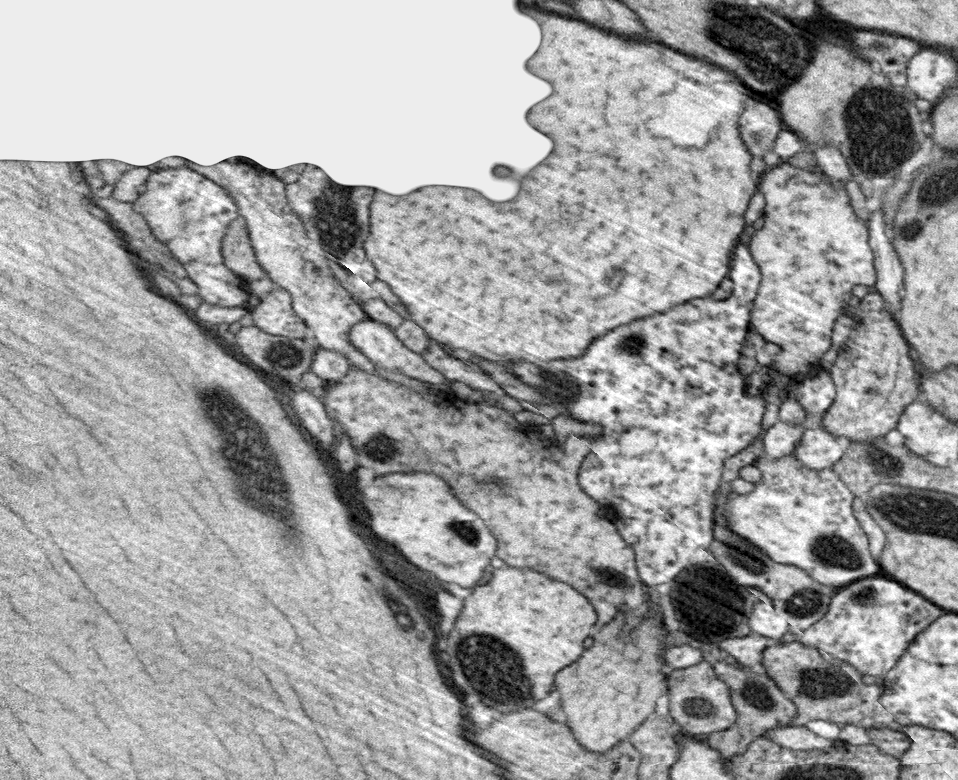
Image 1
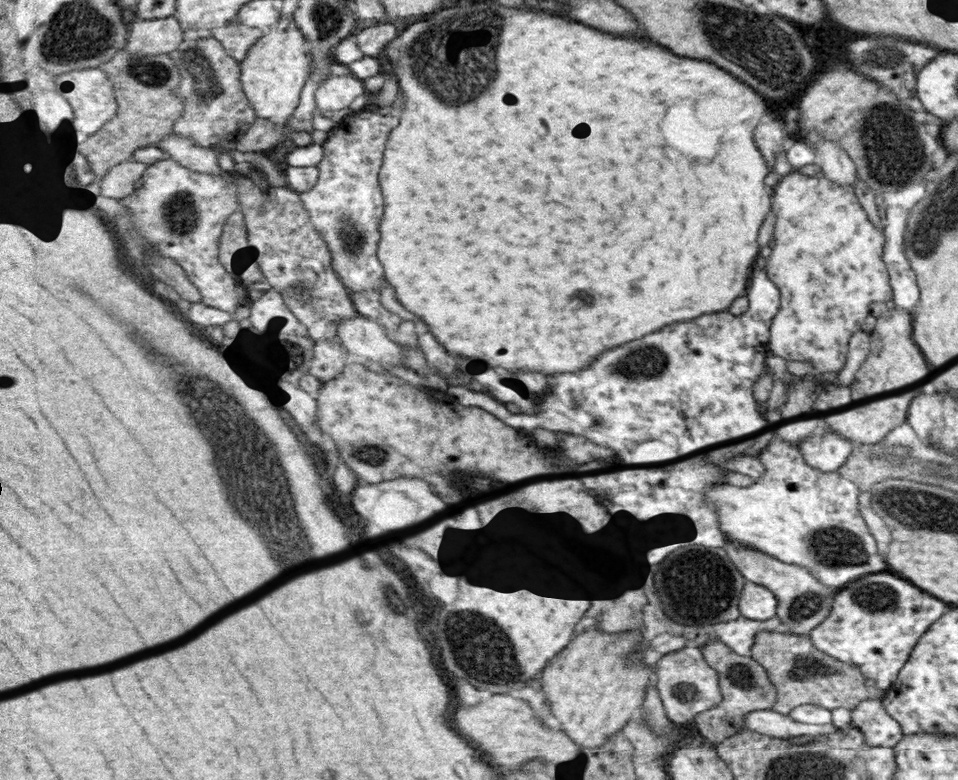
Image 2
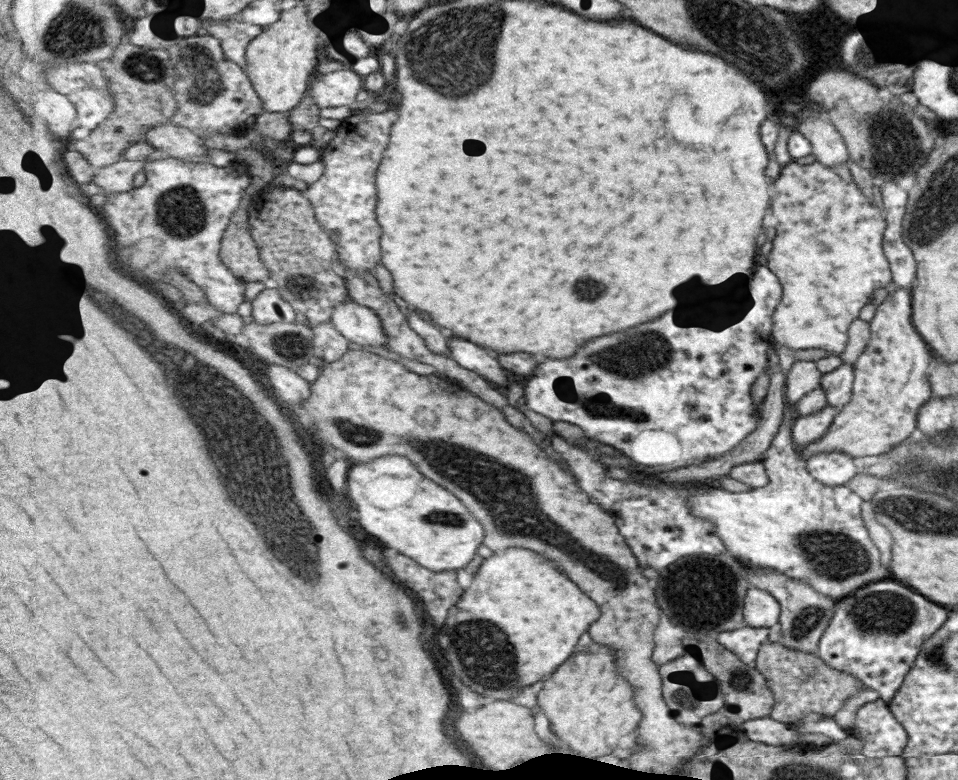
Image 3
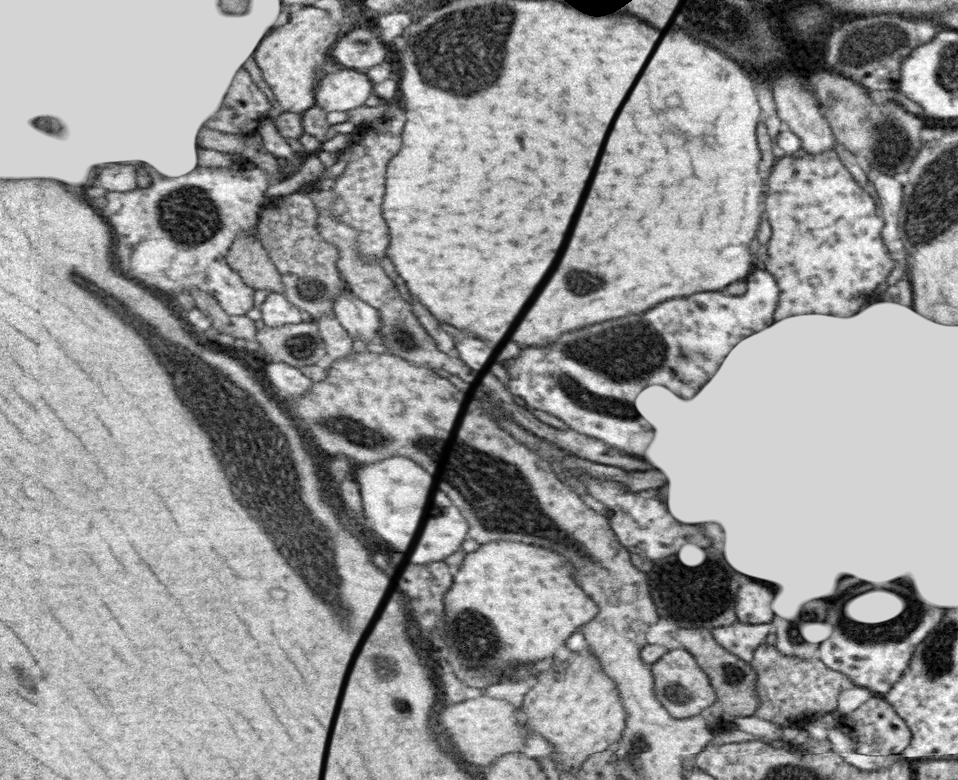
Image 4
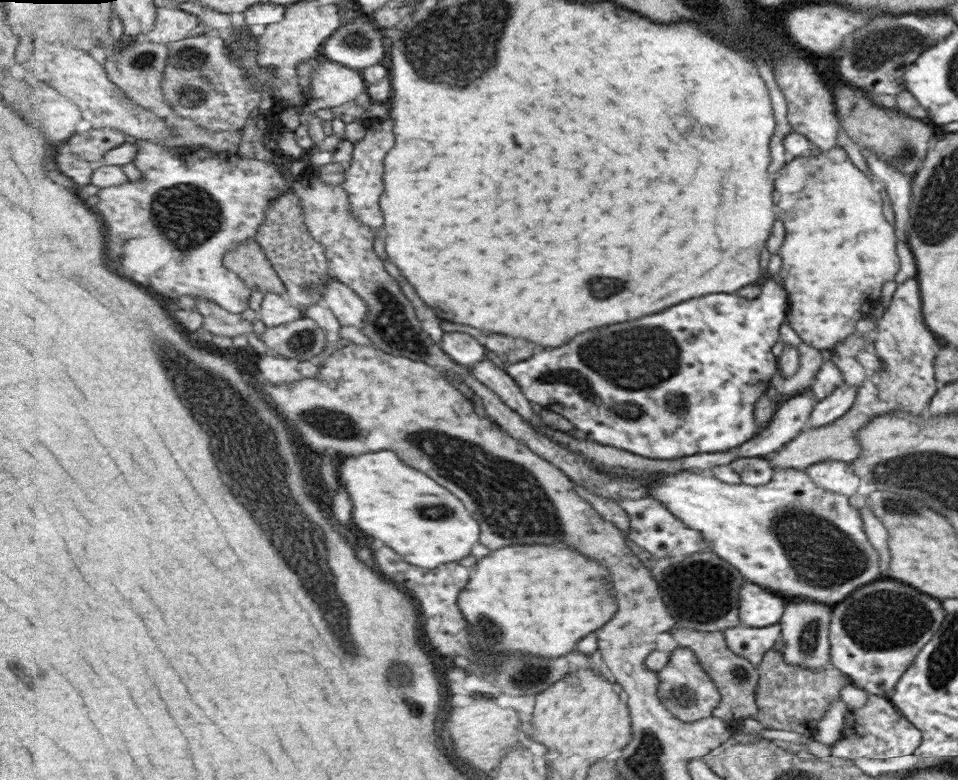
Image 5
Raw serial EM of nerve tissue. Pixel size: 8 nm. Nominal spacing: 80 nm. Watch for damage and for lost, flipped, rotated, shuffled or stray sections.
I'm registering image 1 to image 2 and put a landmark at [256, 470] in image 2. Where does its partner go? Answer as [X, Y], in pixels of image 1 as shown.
[259, 462]

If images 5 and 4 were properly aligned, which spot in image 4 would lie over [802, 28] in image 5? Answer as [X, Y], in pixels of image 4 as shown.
[789, 22]

